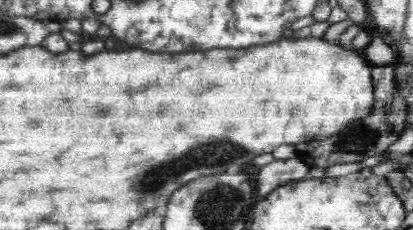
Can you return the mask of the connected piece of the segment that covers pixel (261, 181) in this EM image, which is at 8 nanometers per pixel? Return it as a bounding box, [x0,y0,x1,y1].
[258,159,310,197]

